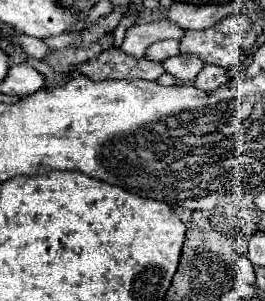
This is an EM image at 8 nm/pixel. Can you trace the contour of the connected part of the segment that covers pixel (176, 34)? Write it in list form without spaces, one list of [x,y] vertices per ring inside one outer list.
[[[158,20],[158,22],[150,22],[150,24],[136,24],[132,28],[126,30],[126,38],[122,42],[122,50],[134,58],[142,58],[146,54],[146,48],[162,38],[176,38],[180,40],[184,36],[184,30],[174,24],[172,20]]]

